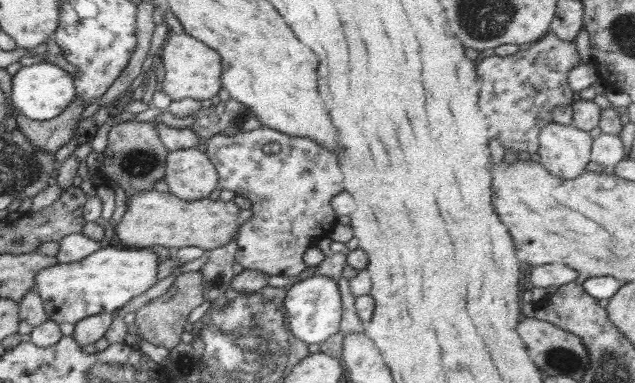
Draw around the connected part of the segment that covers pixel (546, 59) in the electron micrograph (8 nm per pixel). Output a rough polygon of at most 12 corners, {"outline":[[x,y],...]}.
{"outline":[[553,33],[475,72],[489,138],[538,152],[577,95],[580,56]]}

